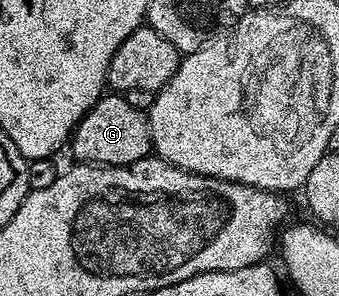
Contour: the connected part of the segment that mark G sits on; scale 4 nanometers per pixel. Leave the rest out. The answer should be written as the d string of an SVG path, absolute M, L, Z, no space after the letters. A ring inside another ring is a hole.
M104 94L75 126L75 132L69 140L69 151L72 151L79 158L76 160L83 165L120 167L138 159L146 159L153 151L148 116L133 109L133 105L129 105L129 101L122 94Z

